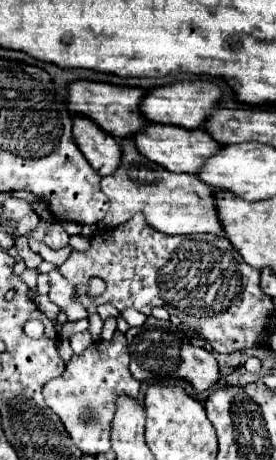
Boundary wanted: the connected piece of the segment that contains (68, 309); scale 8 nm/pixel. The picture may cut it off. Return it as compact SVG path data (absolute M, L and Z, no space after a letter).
M53 269L49 273L49 299L67 313L69 321L79 321L87 317L87 309L75 301L75 287L57 271Z

